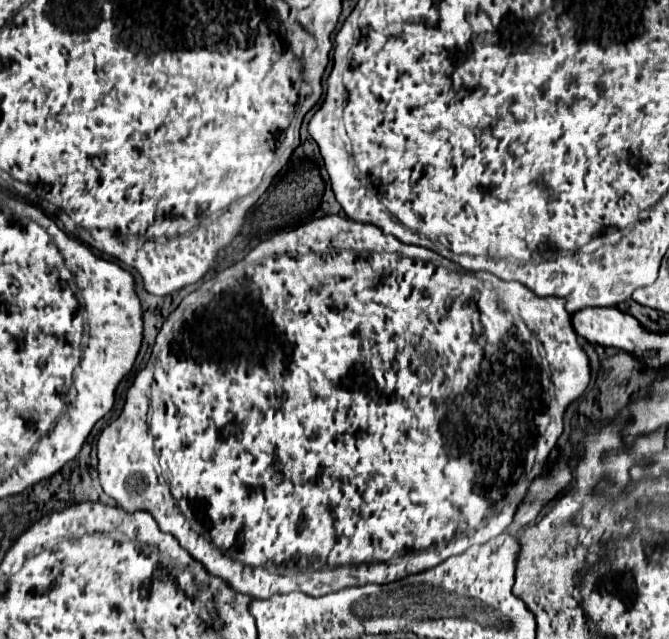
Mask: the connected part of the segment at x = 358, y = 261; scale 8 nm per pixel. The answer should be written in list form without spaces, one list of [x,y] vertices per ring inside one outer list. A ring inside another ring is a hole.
[[[324,216],[316,218],[304,226],[298,226],[294,230],[284,230],[272,236],[270,240],[260,242],[256,248],[252,248],[246,258],[240,262],[220,270],[212,280],[204,282],[206,286],[200,286],[192,294],[188,294],[180,306],[166,318],[164,326],[158,332],[154,350],[152,350],[152,386],[150,386],[150,362],[148,366],[138,374],[138,380],[130,386],[126,394],[126,404],[122,408],[122,414],[100,432],[98,438],[98,472],[100,472],[100,484],[108,496],[112,496],[124,510],[134,512],[134,510],[146,510],[154,516],[162,532],[172,534],[180,546],[198,562],[206,566],[206,570],[214,576],[224,578],[234,590],[250,594],[254,598],[270,598],[274,594],[290,594],[290,592],[304,592],[310,596],[322,596],[328,592],[342,590],[346,586],[362,586],[362,584],[390,584],[396,580],[402,580],[406,576],[424,572],[428,568],[438,566],[452,554],[462,554],[466,548],[472,544],[482,544],[488,542],[490,538],[500,536],[512,522],[514,512],[518,504],[522,502],[530,482],[542,474],[544,464],[550,456],[550,450],[556,446],[556,440],[560,438],[564,430],[564,412],[566,408],[578,400],[588,382],[590,382],[590,364],[588,358],[578,344],[576,332],[570,322],[570,314],[564,308],[564,300],[556,296],[540,298],[532,294],[526,286],[520,282],[504,282],[487,272],[472,272],[462,270],[460,266],[444,260],[440,254],[434,254],[428,248],[422,246],[410,246],[402,244],[394,236],[384,236],[380,228],[372,224],[360,224],[350,218],[340,218],[340,216]],[[426,254],[434,256],[434,260],[426,258]],[[490,356],[496,356],[496,364],[490,364]]]

